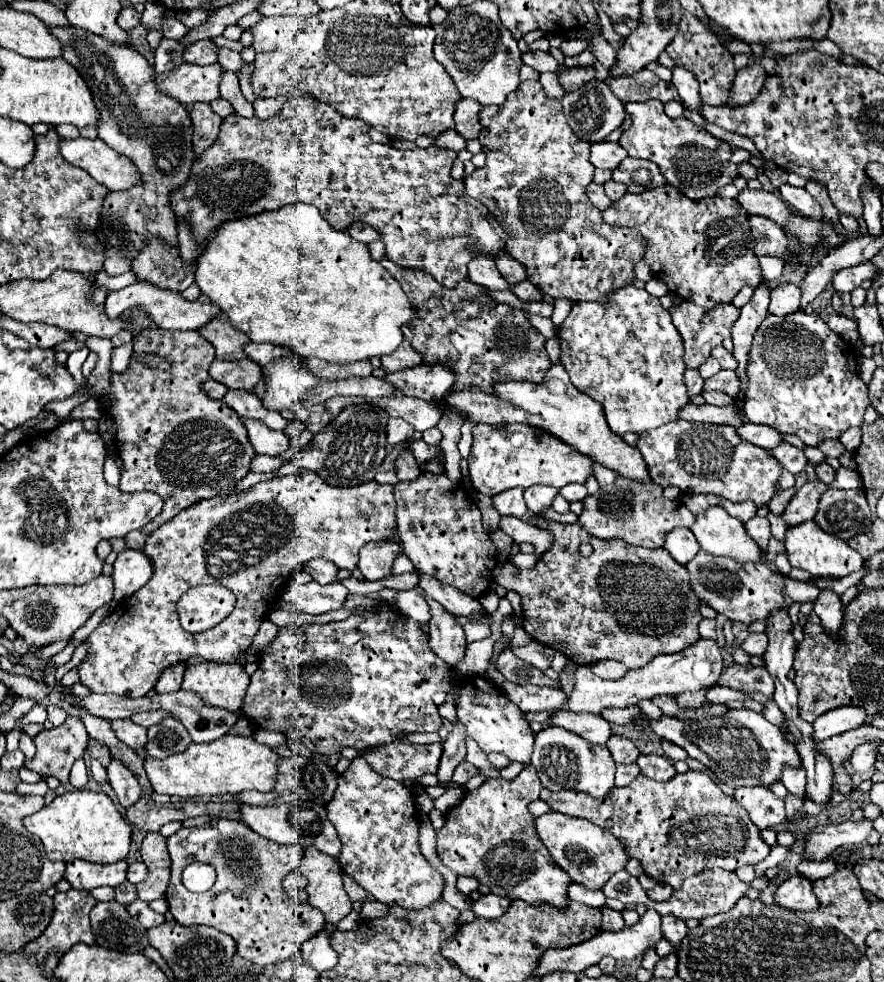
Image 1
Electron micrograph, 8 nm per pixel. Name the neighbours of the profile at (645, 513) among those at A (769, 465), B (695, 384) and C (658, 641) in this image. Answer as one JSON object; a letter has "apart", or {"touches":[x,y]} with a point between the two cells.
{"A":{"touches":[656,483]},"B":"apart","C":{"touches":[616,538]}}

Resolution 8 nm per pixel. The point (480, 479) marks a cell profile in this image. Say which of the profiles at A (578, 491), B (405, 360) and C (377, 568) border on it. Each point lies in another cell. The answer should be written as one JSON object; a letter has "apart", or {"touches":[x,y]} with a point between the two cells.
{"A":{"touches":[570,484]},"B":"apart","C":"apart"}

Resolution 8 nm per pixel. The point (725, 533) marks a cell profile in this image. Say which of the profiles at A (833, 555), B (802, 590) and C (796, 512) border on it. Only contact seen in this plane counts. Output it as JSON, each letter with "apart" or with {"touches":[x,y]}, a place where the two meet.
{"A":"apart","B":{"touches":[729,557]},"C":"apart"}

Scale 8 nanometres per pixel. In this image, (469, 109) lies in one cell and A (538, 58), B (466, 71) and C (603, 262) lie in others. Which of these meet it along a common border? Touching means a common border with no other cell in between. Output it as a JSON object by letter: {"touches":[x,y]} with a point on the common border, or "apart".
{"A":"apart","B":{"touches":[472,98]},"C":{"touches":[479,122]}}

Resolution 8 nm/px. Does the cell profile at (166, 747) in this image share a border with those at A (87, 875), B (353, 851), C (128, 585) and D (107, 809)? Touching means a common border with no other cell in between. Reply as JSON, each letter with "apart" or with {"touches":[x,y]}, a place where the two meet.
{"A":"apart","B":"apart","C":"apart","D":"apart"}

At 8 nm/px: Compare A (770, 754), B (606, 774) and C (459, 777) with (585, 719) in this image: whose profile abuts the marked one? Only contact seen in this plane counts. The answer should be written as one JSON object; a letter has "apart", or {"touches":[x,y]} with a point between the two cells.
{"A":{"touches":[606,719]},"B":{"touches":[577,734]},"C":"apart"}

